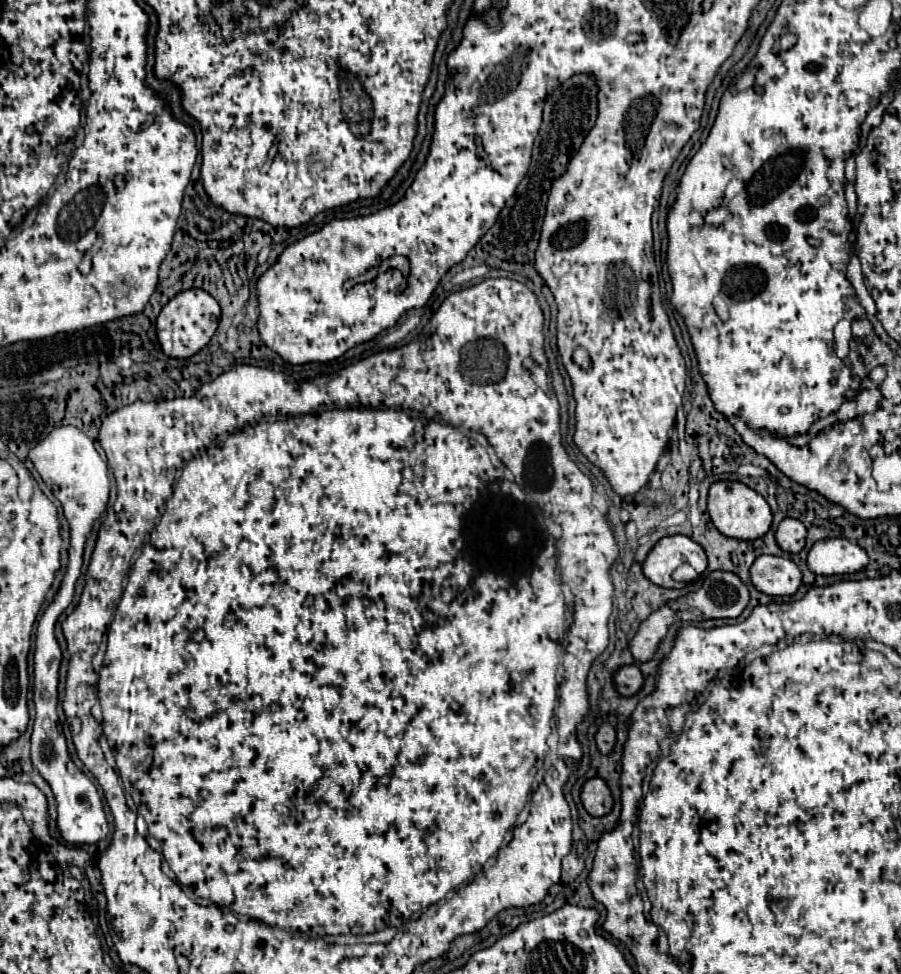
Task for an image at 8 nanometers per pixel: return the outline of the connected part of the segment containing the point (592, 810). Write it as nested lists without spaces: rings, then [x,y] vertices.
[[[599,777],[589,779],[581,789],[581,803],[593,817],[603,817],[613,809],[613,797],[607,783]]]

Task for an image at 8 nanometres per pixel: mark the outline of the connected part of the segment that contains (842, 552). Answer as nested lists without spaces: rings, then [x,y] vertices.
[[[823,539],[811,547],[807,563],[815,575],[851,575],[861,571],[869,557],[865,549],[847,539]]]

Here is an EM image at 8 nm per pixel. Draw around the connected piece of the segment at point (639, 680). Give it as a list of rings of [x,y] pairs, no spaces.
[[[625,665],[615,673],[615,687],[623,697],[633,697],[643,689],[645,677],[637,665]]]

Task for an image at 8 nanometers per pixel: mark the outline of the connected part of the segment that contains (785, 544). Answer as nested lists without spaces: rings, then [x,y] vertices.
[[[783,519],[775,533],[777,545],[785,553],[799,553],[805,547],[805,527],[797,519]]]

